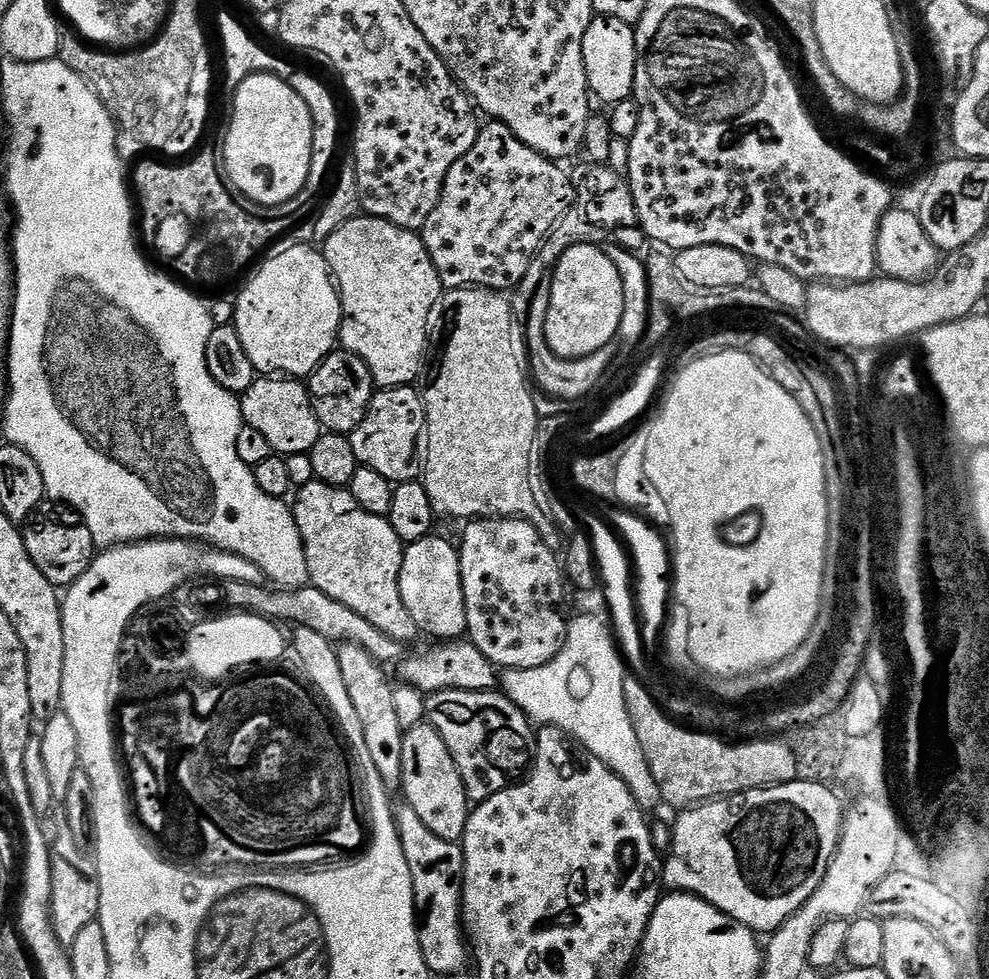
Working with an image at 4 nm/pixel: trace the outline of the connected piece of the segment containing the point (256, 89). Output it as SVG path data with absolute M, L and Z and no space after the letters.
M263 72L246 78L235 85L236 97L232 100L232 121L224 136L222 167L227 179L240 192L244 200L268 210L279 209L290 198L297 196L304 188L310 174L312 161L312 119L306 102L294 94L291 83L285 77L271 76Z

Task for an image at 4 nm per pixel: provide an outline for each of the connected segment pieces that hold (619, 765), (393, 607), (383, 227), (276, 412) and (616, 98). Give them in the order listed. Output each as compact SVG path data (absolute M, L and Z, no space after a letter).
M573 615L559 654L546 662L546 666L534 670L507 669L502 676L502 688L529 720L537 725L549 724L552 730L567 734L586 751L593 752L612 773L622 778L640 809L652 814L662 804L660 787L654 782L654 774L650 774L642 742L638 742L626 706L626 664L621 649L614 639L613 629L605 624L596 616Z
M321 480L299 485L295 500L291 509L302 534L311 587L350 606L354 614L362 614L390 638L409 642L418 636L414 618L402 602L400 575L406 545L394 534L394 526L385 517L366 514L347 488L335 488Z
M361 214L334 230L322 251L340 289L344 311L339 347L366 362L377 389L415 385L428 356L428 324L442 295L438 270L434 270L423 235Z
M257 378L250 386L250 390L242 393L240 409L244 415L245 425L259 430L270 441L273 453L285 458L302 456L311 452L314 442L318 442L318 438L322 435L322 429L314 414L314 406L308 389L296 378Z
M593 15L590 26L586 30L586 38L582 38L582 62L586 62L586 78L588 79L589 93L597 101L600 99L605 106L611 106L623 100L633 99L636 91L637 59L635 27L622 22L622 18L606 18L605 16Z

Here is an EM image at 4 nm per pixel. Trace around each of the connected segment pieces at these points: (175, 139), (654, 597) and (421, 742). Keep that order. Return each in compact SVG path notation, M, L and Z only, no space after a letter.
M162 30L160 35L147 46L141 47L139 50L131 51L129 54L113 54L108 50L97 50L95 47L85 43L83 39L80 39L79 42L74 44L76 48L70 54L70 60L72 60L70 70L74 70L80 76L83 76L96 89L96 93L100 95L100 101L108 107L108 112L112 115L112 120L116 124L116 149L121 160L125 162L135 161L137 158L140 158L135 158L135 156L140 156L143 152L152 152L148 154L165 152L168 158L184 158L197 151L198 145L196 143L199 142L200 135L204 132L204 123L208 120L208 95L212 92L212 60L208 57L208 42L209 37L206 35L206 32L198 32L198 38L194 38L192 42L190 40L186 42L186 40L178 40L178 38L170 36L170 30Z
M620 510L616 516L614 528L622 537L631 559L634 561L634 572L640 575L640 592L638 588L638 608L642 613L642 640L645 645L651 646L656 639L662 636L660 619L665 619L670 608L670 577L673 575L672 557L668 550L665 537L649 521L639 514L628 510Z
M422 723L407 729L402 746L402 785L403 799L415 810L418 818L426 822L438 838L463 841L466 822L470 811L470 801L462 774L438 730L430 723Z

